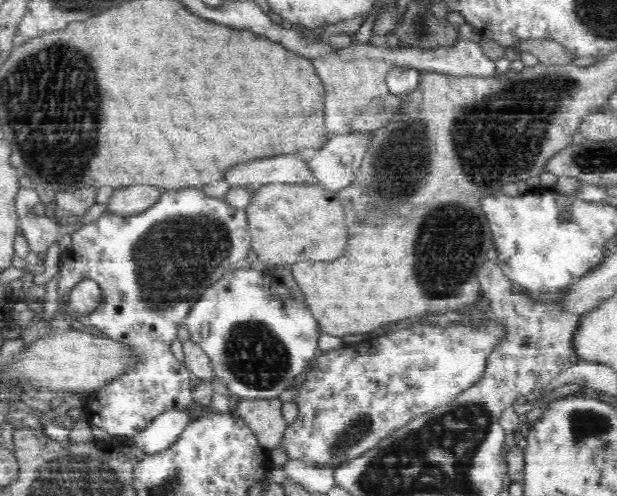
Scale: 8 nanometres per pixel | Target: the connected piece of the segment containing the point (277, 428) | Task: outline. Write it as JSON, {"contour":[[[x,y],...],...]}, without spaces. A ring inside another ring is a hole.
{"contour":[[[278,397],[253,401],[243,399],[242,402],[239,402],[235,407],[232,407],[232,409],[234,410],[234,416],[241,418],[243,422],[247,423],[247,427],[251,428],[255,437],[259,440],[259,445],[270,450],[281,444],[288,423],[286,419],[283,418],[283,403]]]}

